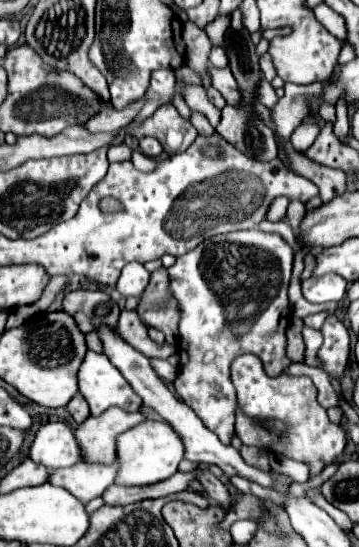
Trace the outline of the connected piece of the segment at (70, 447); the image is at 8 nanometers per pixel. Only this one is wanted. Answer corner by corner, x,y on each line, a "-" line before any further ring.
53,422
53,424
45,424
39,428
39,432
31,444
29,456
33,462
49,466
49,470
55,470
55,468
67,468
67,466
81,462
83,460
83,448
79,446
73,430
65,422

